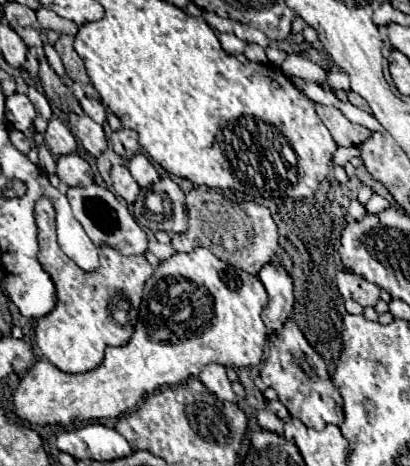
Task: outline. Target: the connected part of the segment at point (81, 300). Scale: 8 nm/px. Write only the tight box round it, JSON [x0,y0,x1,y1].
[35,196,153,372]

